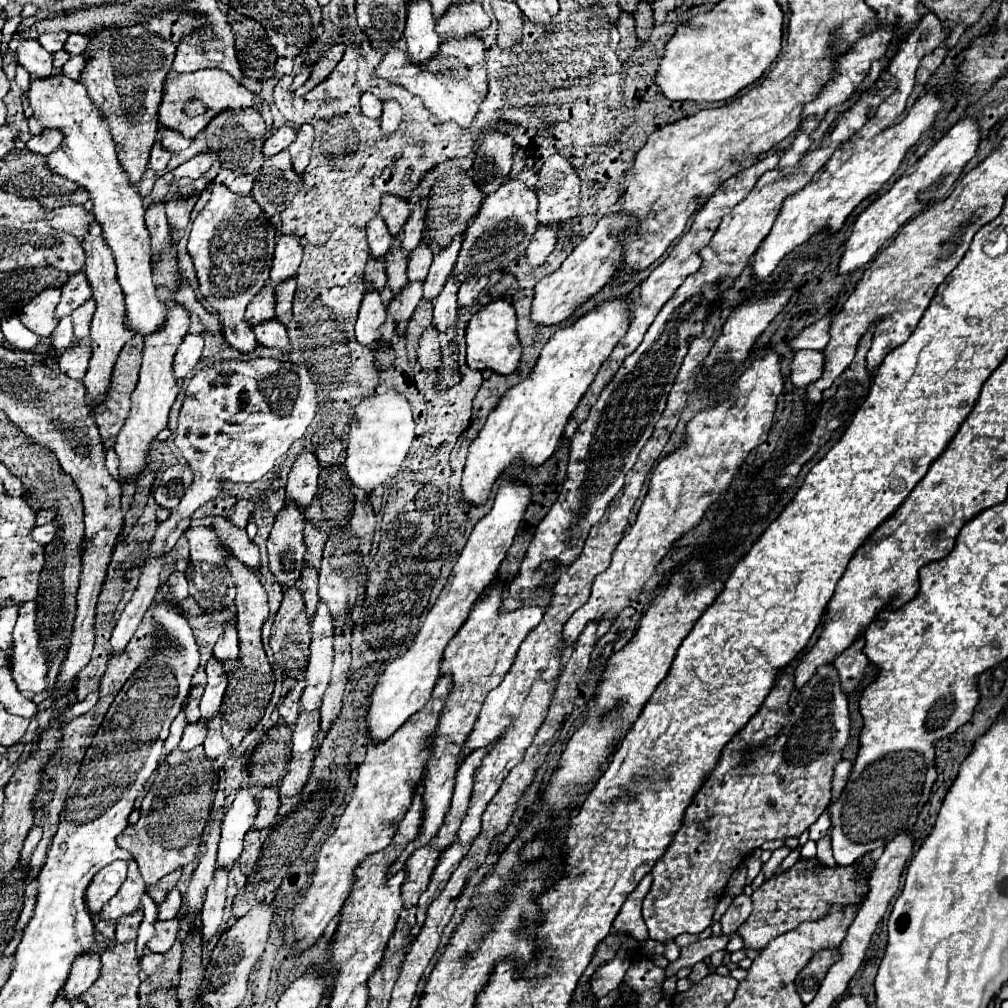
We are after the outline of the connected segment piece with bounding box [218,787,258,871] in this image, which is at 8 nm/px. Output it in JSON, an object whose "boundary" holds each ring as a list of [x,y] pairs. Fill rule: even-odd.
{"boundary":[[[250,787],[240,789],[222,821],[222,835],[218,843],[218,867],[226,871],[234,867],[236,859],[242,853],[244,835],[252,829],[256,813],[258,813],[258,805],[254,791],[250,791]]]}

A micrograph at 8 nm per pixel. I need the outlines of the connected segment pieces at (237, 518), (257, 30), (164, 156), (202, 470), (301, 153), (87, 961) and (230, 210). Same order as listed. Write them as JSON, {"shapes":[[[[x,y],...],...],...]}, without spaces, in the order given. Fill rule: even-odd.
{"shapes":[[[[238,501],[232,509],[232,515],[230,515],[230,521],[238,527],[246,527],[248,525],[248,519],[252,517],[252,511],[256,509],[256,505],[252,501]]],[[[234,9],[228,11],[228,21],[234,29],[236,55],[244,75],[256,77],[258,81],[272,77],[276,51],[272,49],[264,27],[258,21],[236,13]]],[[[156,141],[154,147],[152,147],[152,153],[150,153],[150,163],[148,163],[148,167],[154,169],[154,171],[162,171],[162,169],[168,165],[170,157],[172,157],[172,153],[170,153],[168,149],[162,149],[162,147],[158,145],[158,141]]],[[[286,357],[216,363],[200,369],[190,379],[174,441],[194,473],[194,483],[182,497],[180,505],[156,529],[156,535],[150,543],[150,561],[144,565],[134,597],[124,607],[112,631],[110,659],[124,651],[146,609],[152,605],[160,585],[160,557],[168,553],[182,537],[182,531],[190,525],[190,515],[200,505],[216,497],[216,493],[222,489],[220,481],[254,483],[262,479],[274,467],[276,459],[286,455],[290,445],[304,435],[306,427],[316,415],[316,409],[316,385],[306,365],[294,365]]],[[[300,125],[294,143],[290,145],[290,155],[292,155],[292,167],[296,173],[304,173],[308,161],[310,161],[310,149],[312,149],[312,139],[314,139],[314,129],[310,125]]],[[[84,953],[82,957],[78,957],[74,961],[70,977],[68,977],[68,981],[66,981],[64,989],[62,989],[62,995],[70,1003],[76,1001],[98,979],[98,971],[100,971],[100,957]]],[[[222,183],[212,187],[212,197],[196,215],[188,237],[188,253],[194,261],[200,293],[222,317],[222,331],[228,345],[244,355],[258,347],[252,329],[244,321],[244,311],[268,281],[276,245],[274,237],[276,229],[260,205],[250,195],[234,193]]]]}

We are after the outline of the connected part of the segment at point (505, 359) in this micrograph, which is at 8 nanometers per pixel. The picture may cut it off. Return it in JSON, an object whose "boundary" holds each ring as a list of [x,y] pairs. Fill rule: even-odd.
{"boundary":[[[500,299],[500,301],[492,301],[490,305],[482,307],[478,313],[472,315],[472,319],[468,321],[466,327],[466,361],[468,367],[474,371],[484,371],[490,369],[494,373],[500,375],[510,375],[516,371],[518,361],[522,357],[522,345],[518,341],[516,335],[516,313],[512,303]]]}

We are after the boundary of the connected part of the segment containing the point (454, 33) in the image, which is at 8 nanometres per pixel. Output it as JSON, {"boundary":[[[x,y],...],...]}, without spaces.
{"boundary":[[[462,3],[450,7],[442,15],[442,19],[436,25],[436,33],[440,41],[446,41],[450,37],[478,35],[488,27],[490,27],[490,19],[480,3]]]}

